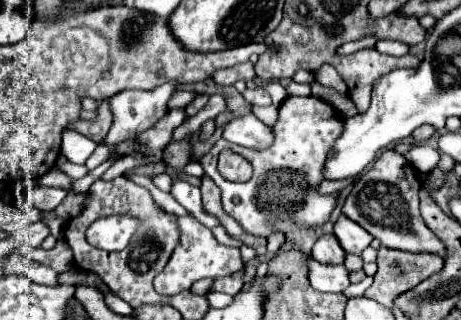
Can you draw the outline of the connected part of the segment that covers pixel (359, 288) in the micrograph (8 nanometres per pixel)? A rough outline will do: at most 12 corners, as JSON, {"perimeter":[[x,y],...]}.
{"perimeter":[[365,277],[359,283],[351,283],[343,291],[347,299],[361,297],[373,277]]}

